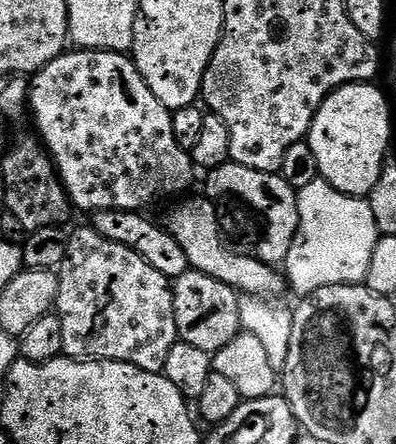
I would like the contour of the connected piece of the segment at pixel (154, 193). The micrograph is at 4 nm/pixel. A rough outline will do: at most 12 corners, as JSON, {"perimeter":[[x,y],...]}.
{"perimeter":[[67,50],[29,112],[72,205],[147,210],[197,175],[134,59]]}

